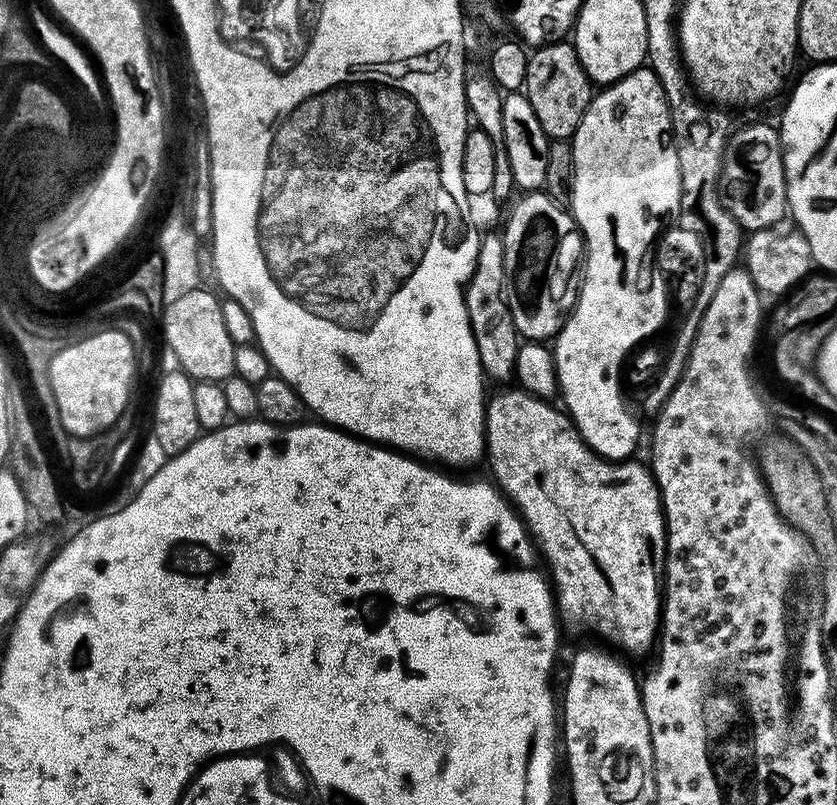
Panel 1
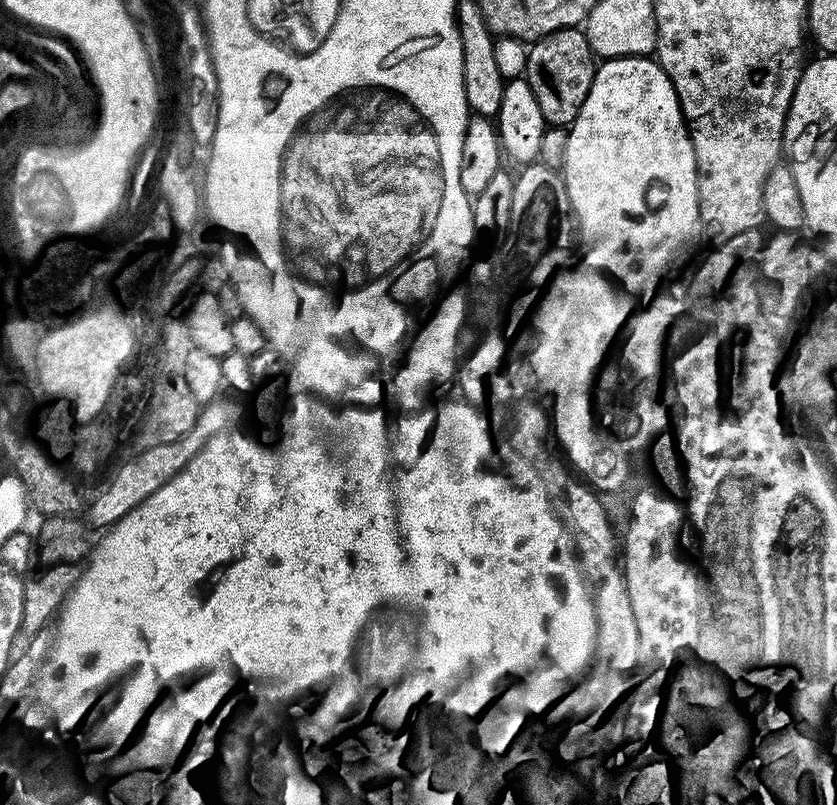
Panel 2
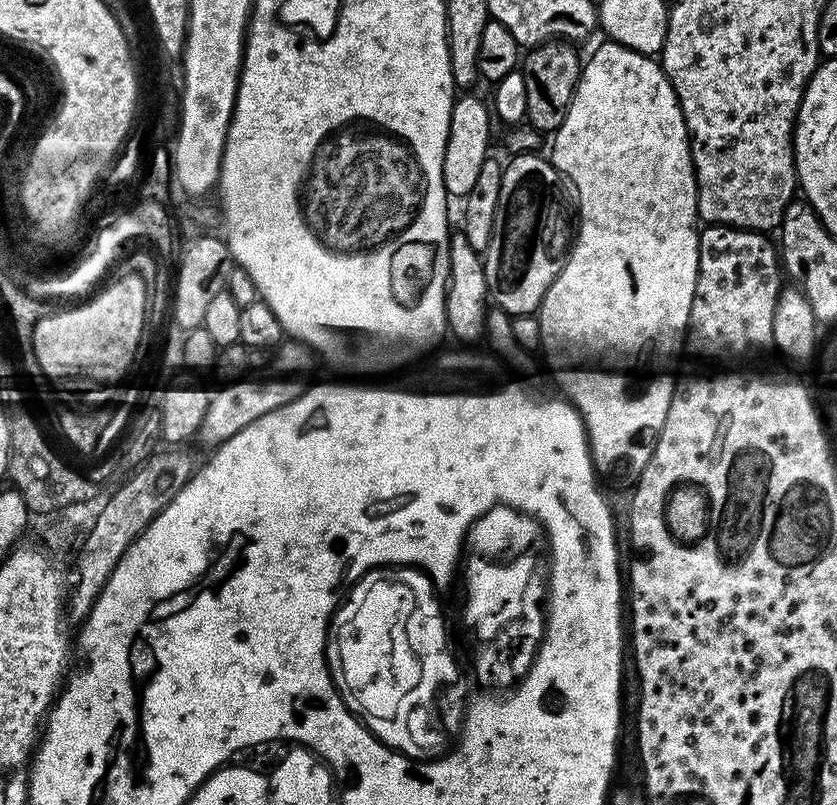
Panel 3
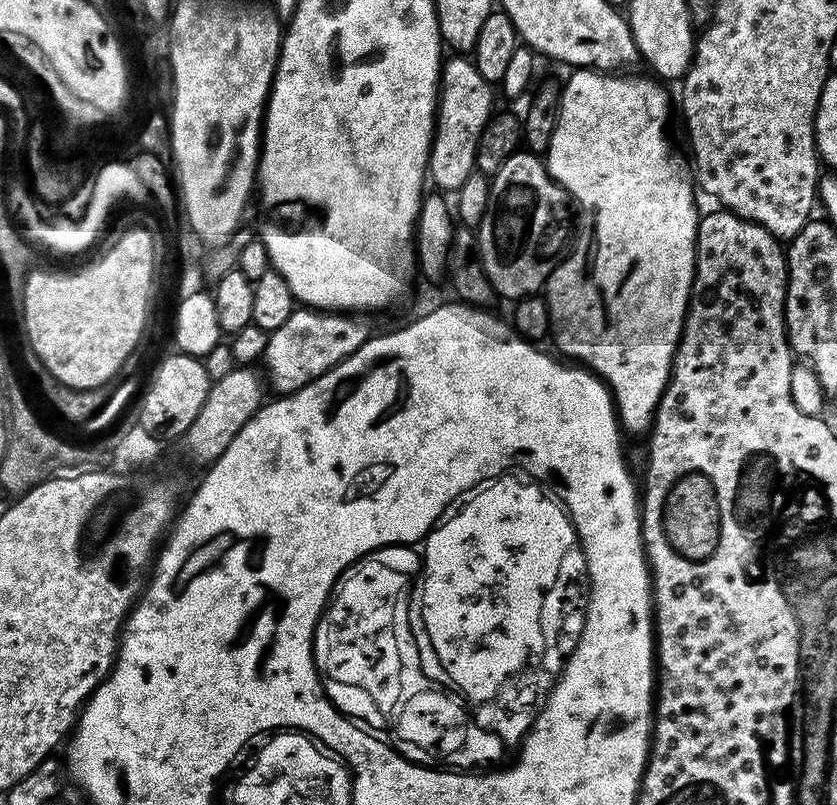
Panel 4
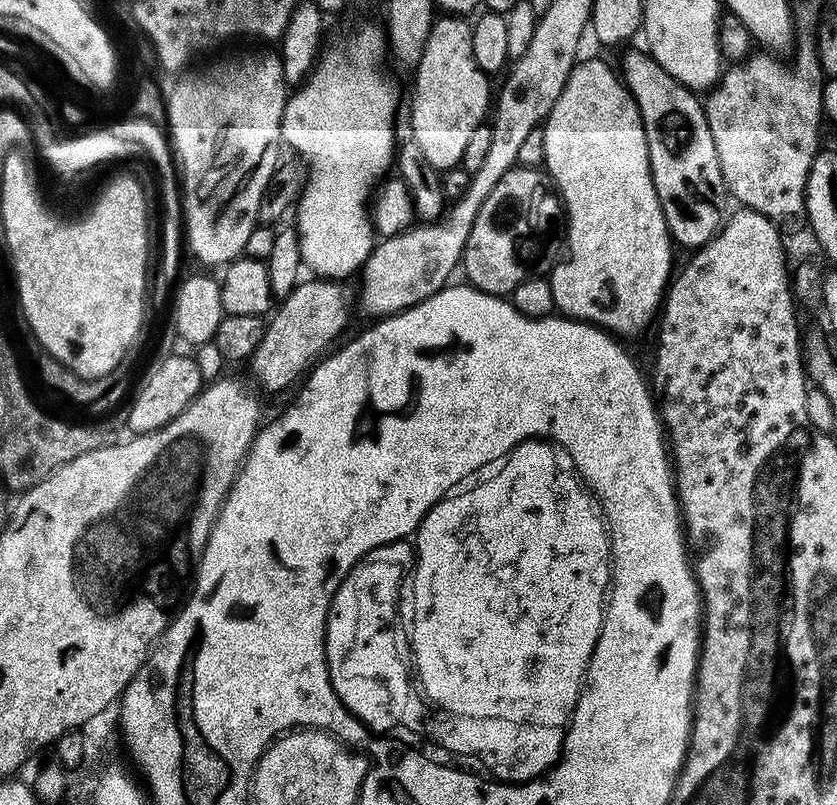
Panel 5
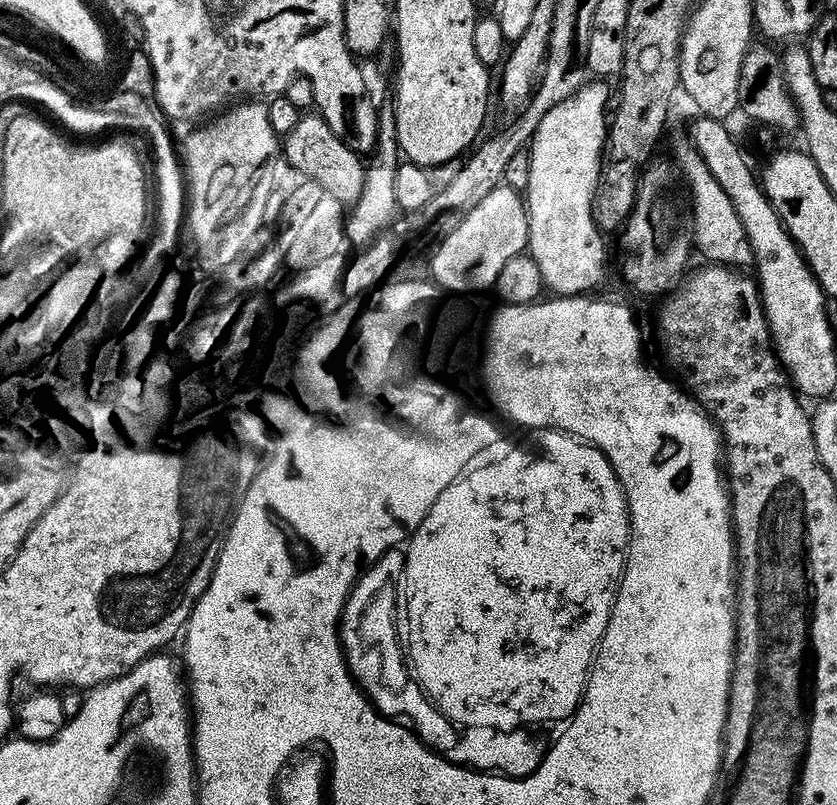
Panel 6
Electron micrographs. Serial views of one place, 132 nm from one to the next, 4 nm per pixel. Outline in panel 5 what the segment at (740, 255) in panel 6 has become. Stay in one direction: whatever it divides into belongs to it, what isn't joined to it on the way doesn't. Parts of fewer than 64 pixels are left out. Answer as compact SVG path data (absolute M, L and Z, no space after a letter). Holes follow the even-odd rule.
M641 52L625 54L622 80L636 99L644 123L652 181L663 208L663 216L667 220L668 231L677 245L682 244L695 250L712 240L724 221L722 200L726 198L727 189L722 178L722 166L718 162L718 150L714 150L714 138L710 135L701 97L685 84L678 83L666 70L662 70L662 66L658 66L651 55Z

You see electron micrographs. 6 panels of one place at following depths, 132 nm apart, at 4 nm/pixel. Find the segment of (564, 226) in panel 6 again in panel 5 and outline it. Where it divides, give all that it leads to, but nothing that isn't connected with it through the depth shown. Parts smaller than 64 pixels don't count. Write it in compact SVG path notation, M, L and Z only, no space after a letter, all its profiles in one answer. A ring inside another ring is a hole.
M581 59L577 63L566 82L565 89L562 90L561 97L552 108L543 125L544 133L544 163L547 175L551 177L551 183L558 193L563 203L566 213L566 250L568 246L568 257L553 270L550 275L550 283L553 292L553 302L563 315L573 319L582 320L585 324L594 324L597 328L603 328L606 332L611 332L617 338L624 336L636 336L648 323L657 319L661 311L664 298L668 290L668 285L674 276L672 268L672 248L674 241L668 231L667 220L663 216L663 208L660 205L658 194L655 192L655 184L652 181L652 171L650 170L650 158L648 157L648 143L646 142L646 130L640 117L640 111L636 105L636 99L622 83L621 77L612 73L612 68L608 64L603 64L600 60Z

